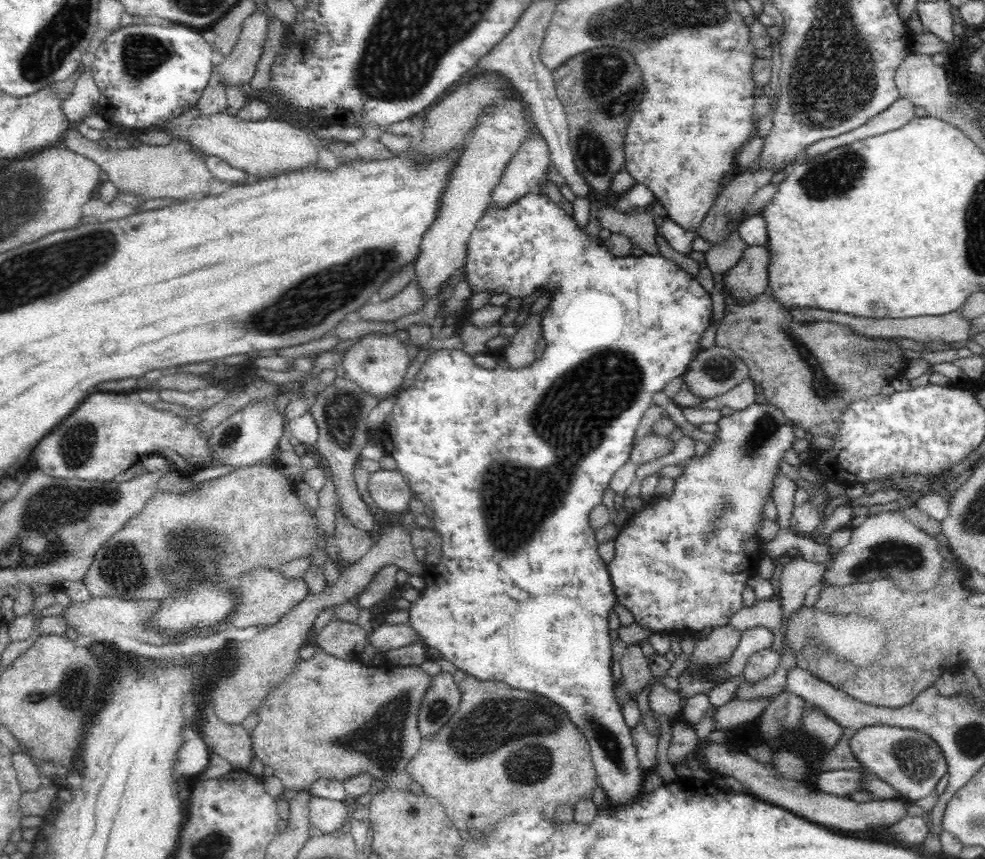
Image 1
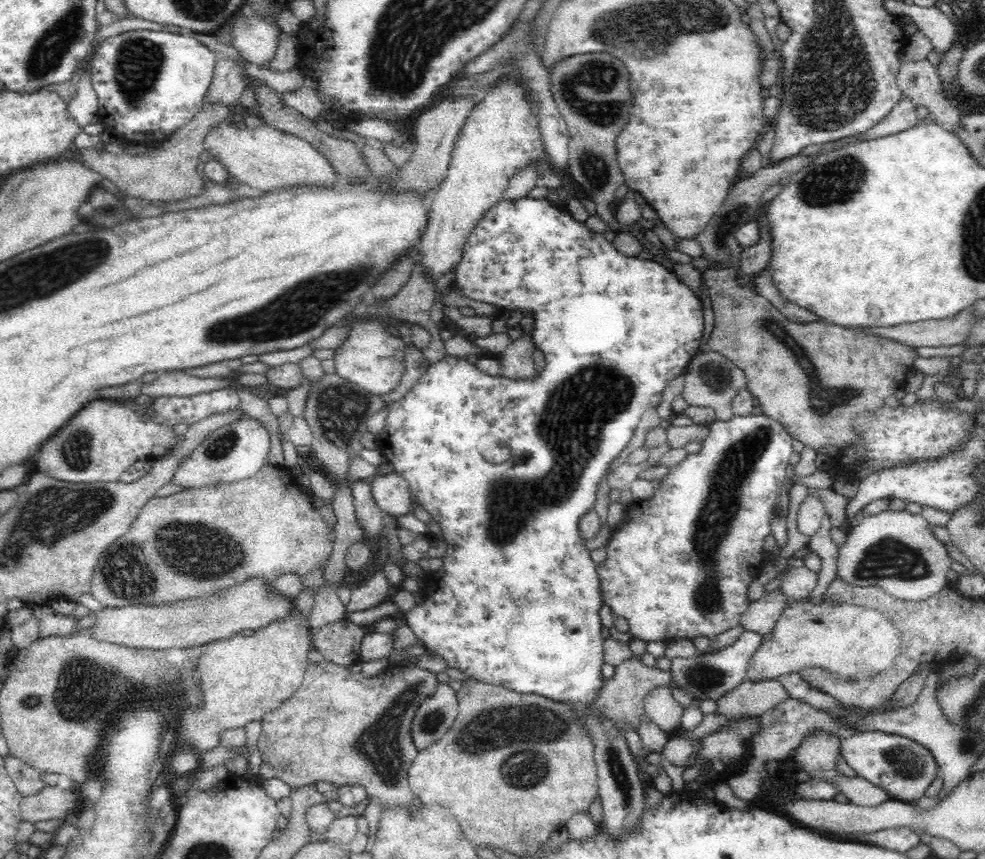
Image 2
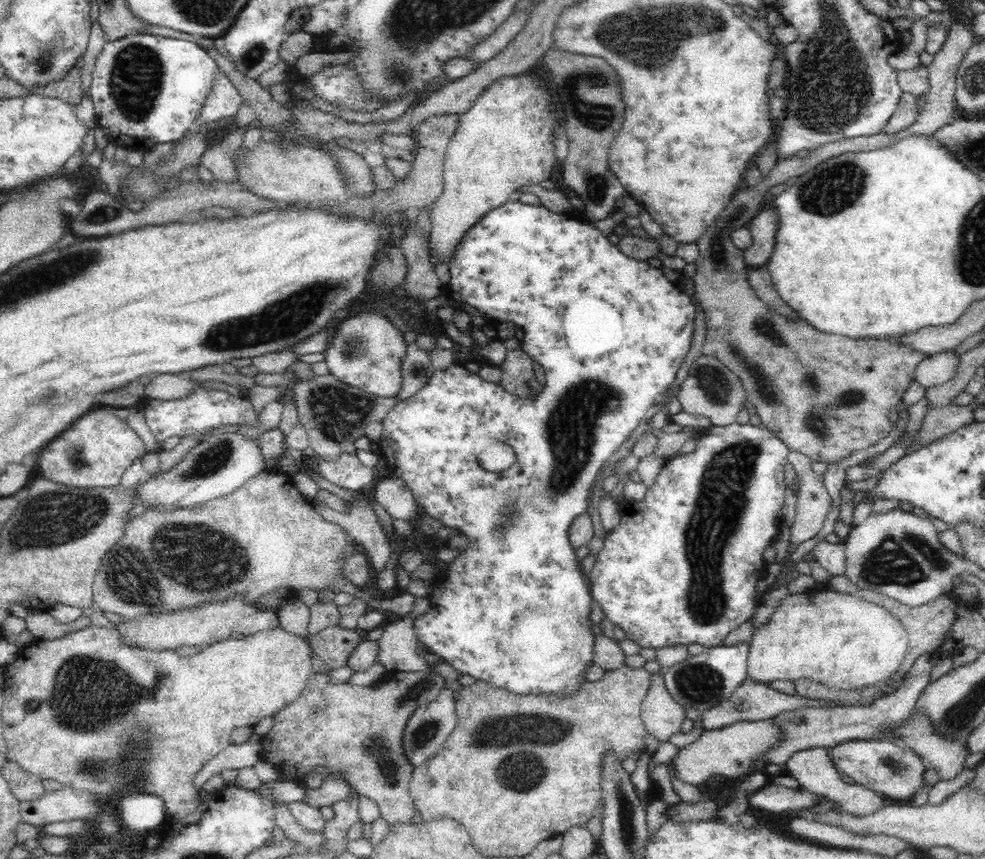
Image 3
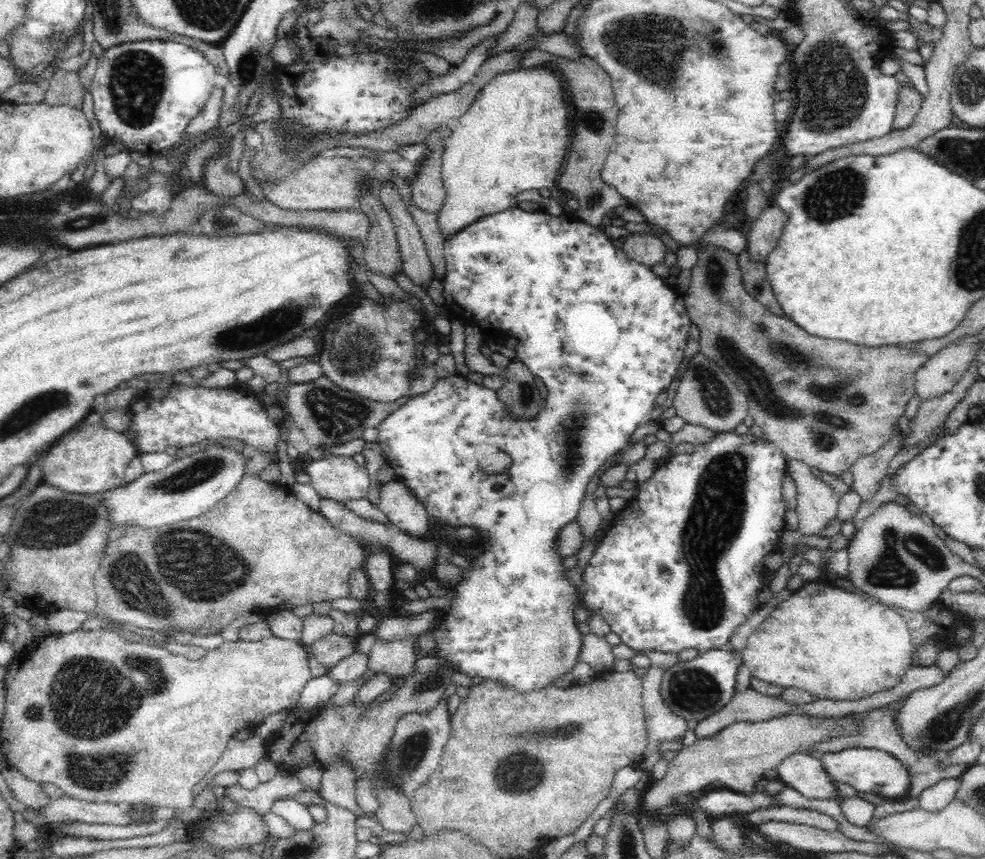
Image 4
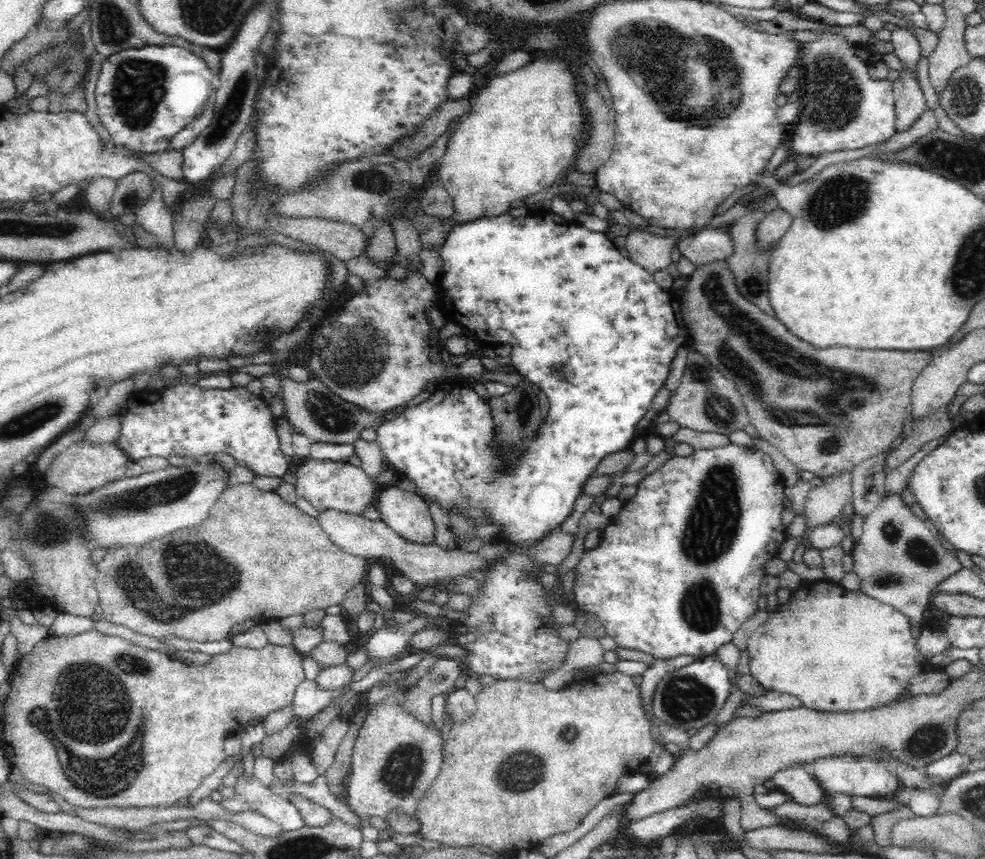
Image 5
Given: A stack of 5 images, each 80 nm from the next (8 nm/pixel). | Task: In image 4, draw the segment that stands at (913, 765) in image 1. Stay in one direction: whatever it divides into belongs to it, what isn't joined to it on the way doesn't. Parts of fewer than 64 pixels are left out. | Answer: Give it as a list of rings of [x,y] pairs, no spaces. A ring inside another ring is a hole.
[[[858,746],[841,750],[839,753],[824,753],[819,759],[832,779],[834,785],[844,783],[850,785],[855,791],[878,795],[887,800],[902,798],[910,787],[912,776],[900,765],[899,760],[894,759],[888,752],[878,749],[864,749]]]

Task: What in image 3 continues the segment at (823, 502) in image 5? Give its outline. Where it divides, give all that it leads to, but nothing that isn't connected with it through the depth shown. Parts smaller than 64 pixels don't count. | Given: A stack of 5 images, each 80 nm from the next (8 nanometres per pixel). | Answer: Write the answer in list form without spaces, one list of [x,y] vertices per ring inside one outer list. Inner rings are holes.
[[[789,452],[787,460],[788,463],[792,465],[796,474],[796,480],[798,480],[798,490],[795,493],[797,496],[797,505],[795,522],[790,528],[789,546],[786,550],[786,555],[782,559],[781,568],[775,577],[775,584],[780,584],[785,580],[787,570],[790,567],[791,555],[795,552],[795,550],[797,550],[798,545],[802,544],[802,542],[810,540],[810,538],[814,538],[814,536],[822,530],[824,520],[826,520],[826,516],[828,516],[830,510],[832,510],[832,501],[828,492],[824,488],[822,482],[815,477],[812,472],[812,467],[810,467],[810,462],[808,462],[805,458],[802,458],[802,455],[797,454],[797,452]]]

